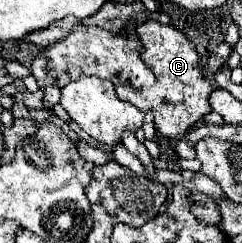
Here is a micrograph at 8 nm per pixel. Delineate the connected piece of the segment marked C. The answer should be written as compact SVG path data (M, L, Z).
M146 21L146 23L138 25L136 33L144 45L142 57L152 67L152 71L156 75L156 83L152 87L144 87L144 89L118 87L116 95L122 101L128 101L142 111L150 109L154 113L154 123L156 123L156 129L160 135L180 137L196 121L200 121L204 115L208 115L212 111L212 107L208 103L212 85L200 69L200 55L188 37L184 37L180 31L160 25L156 21Z

